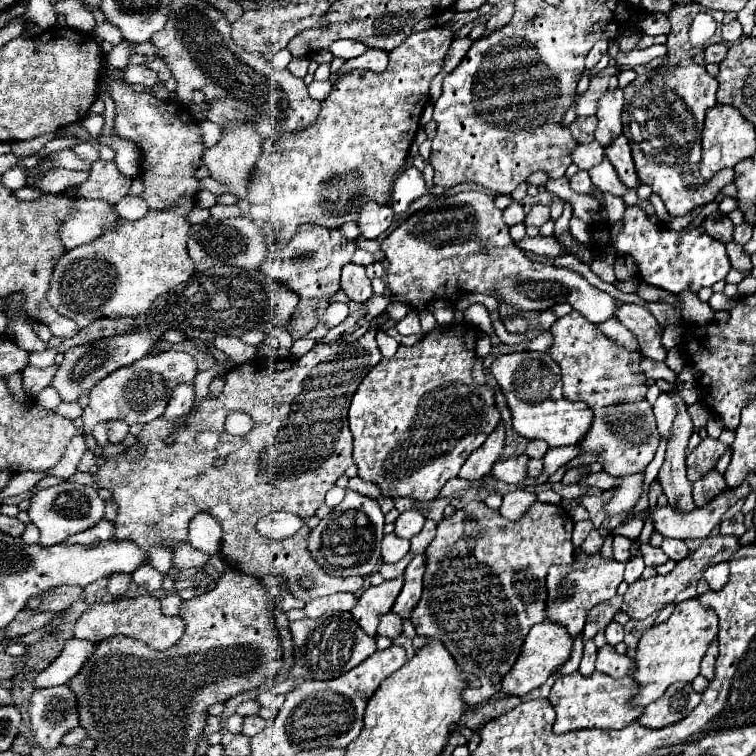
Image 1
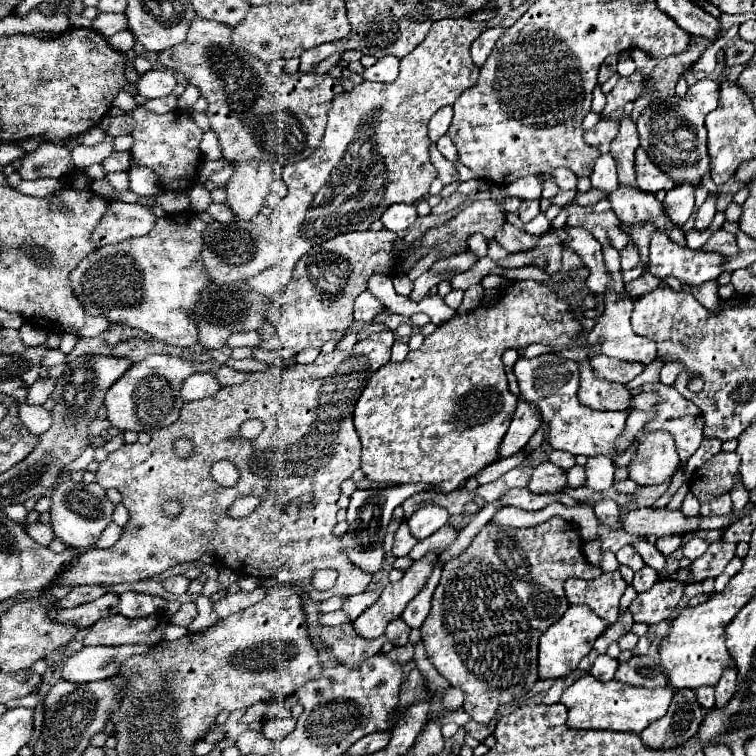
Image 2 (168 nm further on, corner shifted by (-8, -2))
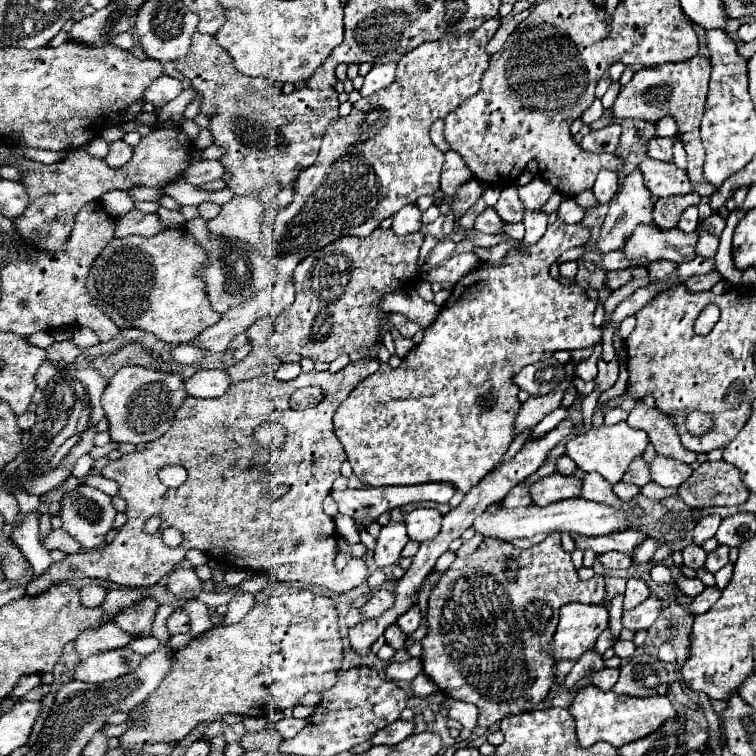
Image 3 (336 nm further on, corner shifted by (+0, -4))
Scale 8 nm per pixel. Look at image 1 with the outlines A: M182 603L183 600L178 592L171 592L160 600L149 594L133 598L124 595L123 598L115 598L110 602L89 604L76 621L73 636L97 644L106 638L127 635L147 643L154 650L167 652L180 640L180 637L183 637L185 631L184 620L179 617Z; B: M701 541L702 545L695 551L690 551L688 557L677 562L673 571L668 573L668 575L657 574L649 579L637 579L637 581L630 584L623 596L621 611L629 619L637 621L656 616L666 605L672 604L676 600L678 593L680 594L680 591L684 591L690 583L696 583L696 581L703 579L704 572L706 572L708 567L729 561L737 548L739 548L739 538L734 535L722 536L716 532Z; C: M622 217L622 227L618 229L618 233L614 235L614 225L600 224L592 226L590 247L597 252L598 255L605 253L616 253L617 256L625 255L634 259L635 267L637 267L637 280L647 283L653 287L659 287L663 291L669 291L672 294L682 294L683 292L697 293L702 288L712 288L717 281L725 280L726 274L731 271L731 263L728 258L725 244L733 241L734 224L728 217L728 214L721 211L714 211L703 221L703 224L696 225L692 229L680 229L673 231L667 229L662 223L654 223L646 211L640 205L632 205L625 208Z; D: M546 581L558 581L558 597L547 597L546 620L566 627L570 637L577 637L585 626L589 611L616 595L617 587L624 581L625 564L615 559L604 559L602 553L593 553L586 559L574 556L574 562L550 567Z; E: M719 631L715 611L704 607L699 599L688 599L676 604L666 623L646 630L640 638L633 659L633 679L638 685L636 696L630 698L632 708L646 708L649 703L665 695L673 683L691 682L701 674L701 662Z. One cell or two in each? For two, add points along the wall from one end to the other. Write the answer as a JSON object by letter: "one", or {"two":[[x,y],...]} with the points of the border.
{"A":{"two":[[159,600],[160,609],[163,614],[178,616]]},"B":"one","C":{"two":[[703,224],[702,226],[708,234],[718,238],[724,244]]},"D":"one","E":"one"}

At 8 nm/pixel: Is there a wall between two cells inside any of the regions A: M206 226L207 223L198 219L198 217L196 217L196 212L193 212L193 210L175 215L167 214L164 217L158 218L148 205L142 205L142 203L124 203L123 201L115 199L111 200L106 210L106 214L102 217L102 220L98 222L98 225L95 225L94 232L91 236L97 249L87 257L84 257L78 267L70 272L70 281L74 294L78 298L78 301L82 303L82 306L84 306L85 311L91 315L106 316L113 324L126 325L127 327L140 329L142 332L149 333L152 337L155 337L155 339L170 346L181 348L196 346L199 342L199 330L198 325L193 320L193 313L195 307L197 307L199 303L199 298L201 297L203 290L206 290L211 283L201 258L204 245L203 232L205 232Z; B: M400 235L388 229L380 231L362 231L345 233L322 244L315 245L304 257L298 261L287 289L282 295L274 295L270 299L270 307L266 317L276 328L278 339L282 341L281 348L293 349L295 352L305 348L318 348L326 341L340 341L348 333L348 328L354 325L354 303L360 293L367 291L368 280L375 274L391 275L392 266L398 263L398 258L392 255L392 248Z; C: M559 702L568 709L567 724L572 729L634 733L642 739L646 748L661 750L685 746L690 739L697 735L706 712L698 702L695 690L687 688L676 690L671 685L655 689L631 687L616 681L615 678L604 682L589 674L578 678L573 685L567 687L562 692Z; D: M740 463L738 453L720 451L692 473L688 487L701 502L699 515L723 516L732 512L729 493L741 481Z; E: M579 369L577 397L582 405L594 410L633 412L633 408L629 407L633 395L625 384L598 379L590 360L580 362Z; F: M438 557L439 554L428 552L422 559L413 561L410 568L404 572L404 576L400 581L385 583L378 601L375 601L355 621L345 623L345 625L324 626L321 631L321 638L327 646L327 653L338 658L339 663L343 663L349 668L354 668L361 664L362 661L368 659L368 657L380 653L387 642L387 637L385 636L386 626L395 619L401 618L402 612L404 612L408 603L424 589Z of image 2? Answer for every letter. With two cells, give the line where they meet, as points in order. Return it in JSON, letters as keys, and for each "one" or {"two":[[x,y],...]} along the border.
{"A":{"two":[[159,218],[153,227],[141,236],[97,248]]},"B":"one","C":{"two":[[676,690],[665,713],[653,720],[638,735]]},"D":{"two":[[728,493],[724,492],[701,502]]},"E":"one","F":{"two":[[352,622],[351,625],[366,638],[376,638],[382,634],[384,635]]}}

